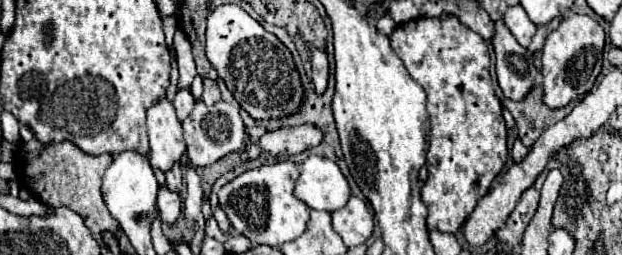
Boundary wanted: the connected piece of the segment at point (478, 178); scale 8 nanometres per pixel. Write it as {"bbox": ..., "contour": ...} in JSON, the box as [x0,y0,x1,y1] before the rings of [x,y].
{"bbox":[390,16,508,234],"contour":[[[420,16],[398,24],[390,42],[410,76],[428,94],[426,108],[432,128],[426,154],[428,180],[422,186],[422,200],[428,206],[428,230],[454,234],[472,214],[478,200],[486,196],[508,160],[508,130],[488,72],[488,44],[480,34],[464,26],[458,16]]]}

